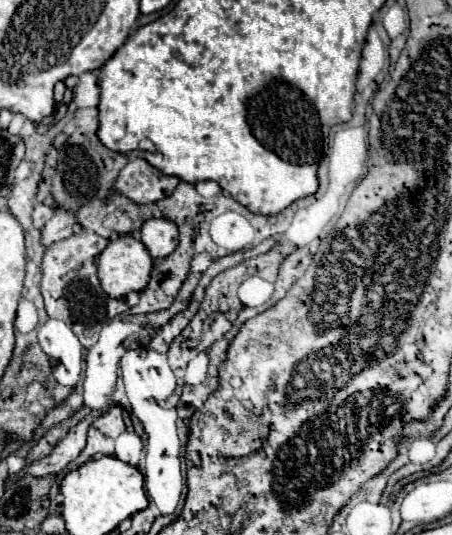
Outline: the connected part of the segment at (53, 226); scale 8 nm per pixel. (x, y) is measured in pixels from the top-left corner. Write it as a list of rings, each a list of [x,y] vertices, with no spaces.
[[[57,208],[57,214],[43,226],[41,230],[41,240],[45,246],[51,246],[57,240],[69,238],[75,234],[75,226],[77,226],[77,216],[73,210],[63,210]]]

